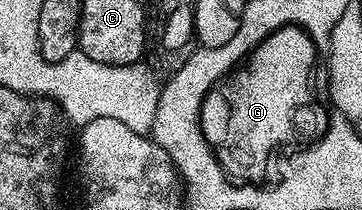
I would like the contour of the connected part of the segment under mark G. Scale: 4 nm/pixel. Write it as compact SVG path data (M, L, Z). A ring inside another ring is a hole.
M296 17L296 19L288 19L288 22L280 23L279 26L273 27L268 31L266 35L262 35L260 40L252 43L251 47L248 47L244 51L244 55L236 57L222 73L218 73L210 83L208 87L204 89L202 97L200 97L200 103L198 103L198 109L196 109L196 127L202 135L202 139L208 139L208 145L212 147L214 155L220 159L220 165L222 165L222 171L228 175L232 173L232 189L248 189L248 179L250 181L256 181L256 191L260 193L272 193L276 189L280 189L282 185L286 185L286 171L292 169L292 163L296 161L302 161L302 157L310 151L316 151L316 149L322 149L326 153L326 147L324 143L320 145L320 131L324 129L324 113L332 109L332 105L336 103L334 99L334 93L332 93L332 75L320 75L320 65L316 67L310 67L312 63L312 43L310 43L310 21L302 21Z

